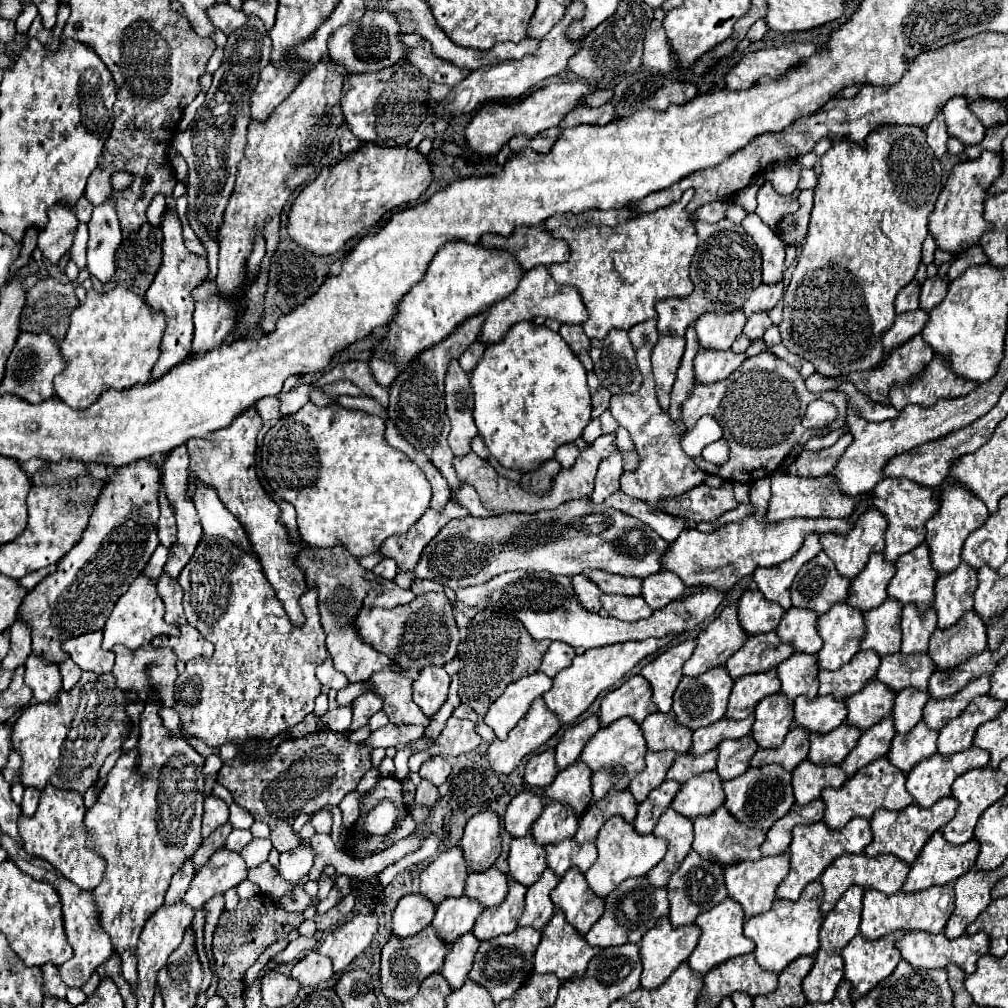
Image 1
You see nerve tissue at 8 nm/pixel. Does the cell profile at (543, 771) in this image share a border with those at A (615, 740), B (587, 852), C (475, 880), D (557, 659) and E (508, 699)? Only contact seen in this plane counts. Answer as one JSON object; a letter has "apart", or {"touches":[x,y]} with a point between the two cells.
{"A":"apart","B":"apart","C":"apart","D":"apart","E":"apart"}

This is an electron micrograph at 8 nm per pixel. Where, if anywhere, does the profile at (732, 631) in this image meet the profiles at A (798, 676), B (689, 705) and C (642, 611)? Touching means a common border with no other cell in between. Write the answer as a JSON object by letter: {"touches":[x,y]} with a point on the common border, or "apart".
{"A":"apart","B":{"touches":[703,672]},"C":"apart"}

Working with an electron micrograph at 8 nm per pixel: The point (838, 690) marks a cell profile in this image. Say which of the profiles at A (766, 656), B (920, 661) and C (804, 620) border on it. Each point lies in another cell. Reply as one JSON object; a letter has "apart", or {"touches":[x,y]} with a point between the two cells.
{"A":"apart","B":{"touches":[878,667]},"C":"apart"}

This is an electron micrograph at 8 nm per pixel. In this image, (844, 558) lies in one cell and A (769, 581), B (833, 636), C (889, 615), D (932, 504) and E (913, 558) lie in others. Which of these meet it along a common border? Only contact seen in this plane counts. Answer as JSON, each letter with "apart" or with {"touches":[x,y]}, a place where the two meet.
{"A":{"touches":[820,542]},"B":"apart","C":"apart","D":{"touches":[887,524]},"E":"apart"}

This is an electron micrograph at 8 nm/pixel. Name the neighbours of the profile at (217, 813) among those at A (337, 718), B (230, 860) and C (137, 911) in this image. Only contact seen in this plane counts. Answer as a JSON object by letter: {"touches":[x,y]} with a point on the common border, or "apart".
{"A":"apart","B":"apart","C":{"touches":[201,818]}}

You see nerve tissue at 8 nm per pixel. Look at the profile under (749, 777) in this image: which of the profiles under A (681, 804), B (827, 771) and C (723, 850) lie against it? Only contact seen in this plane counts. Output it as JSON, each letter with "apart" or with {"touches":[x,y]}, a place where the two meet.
{"A":{"touches":[724,792]},"B":{"touches":[792,787]},"C":{"touches":[742,821]}}

